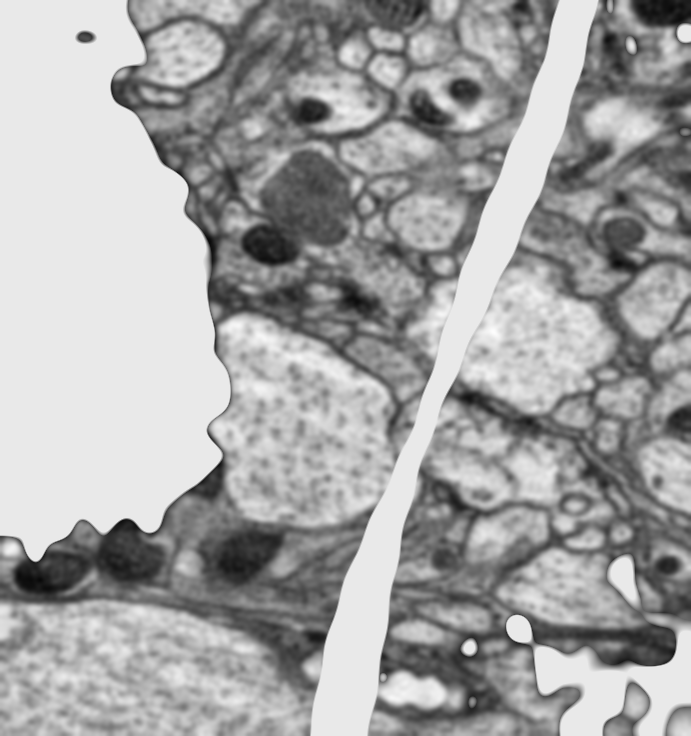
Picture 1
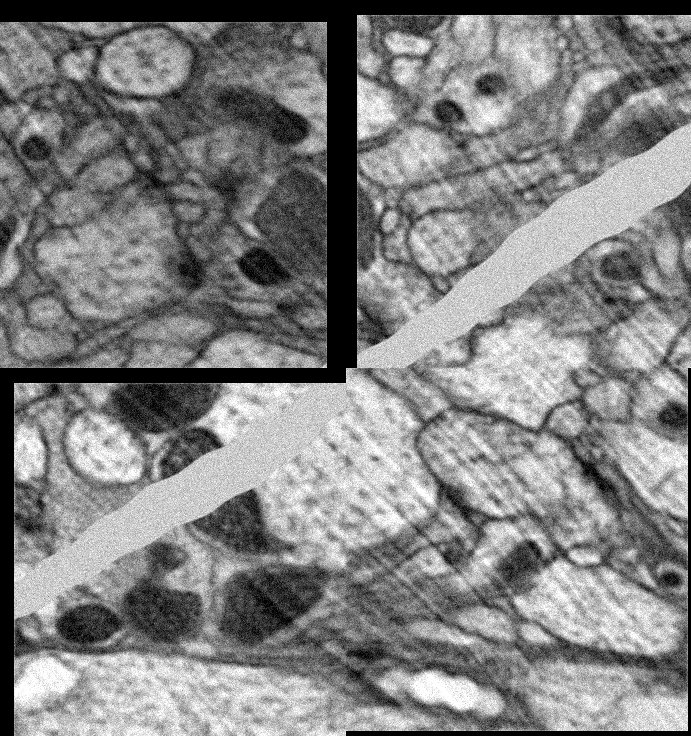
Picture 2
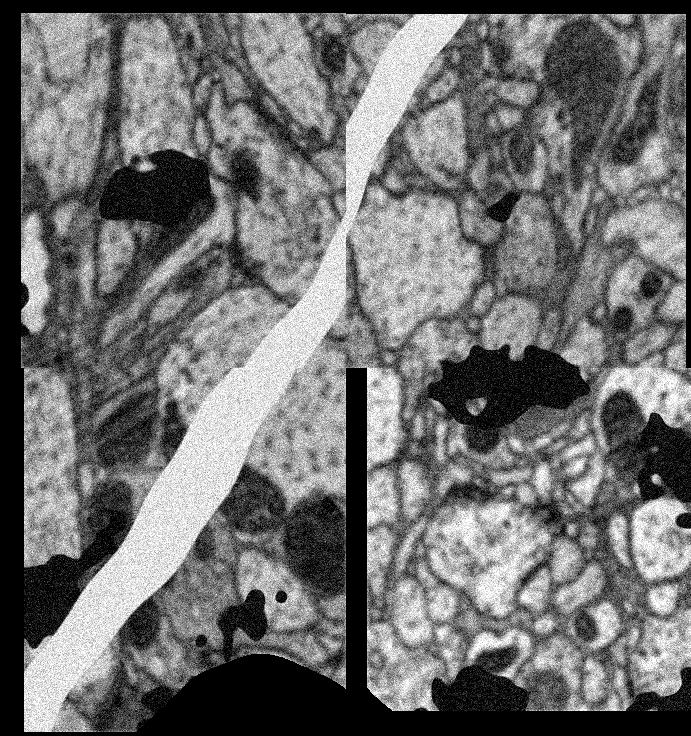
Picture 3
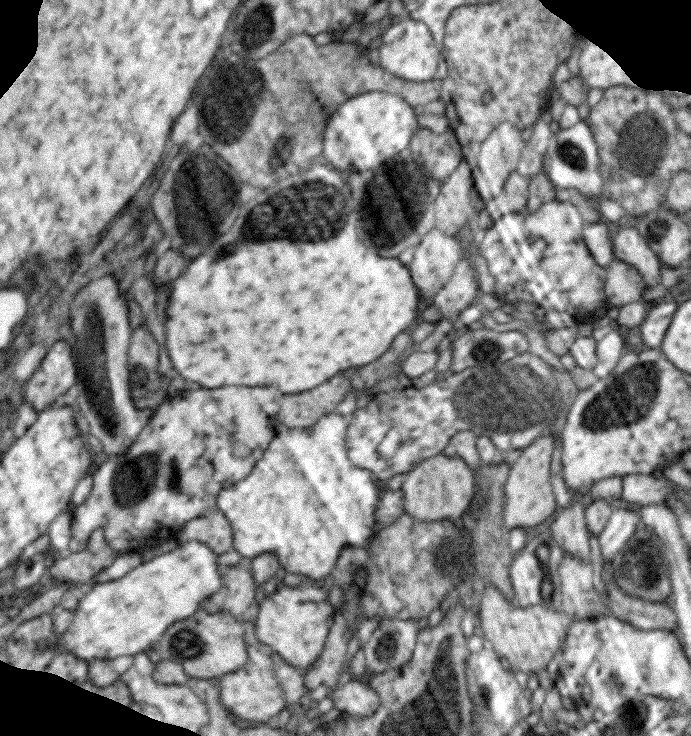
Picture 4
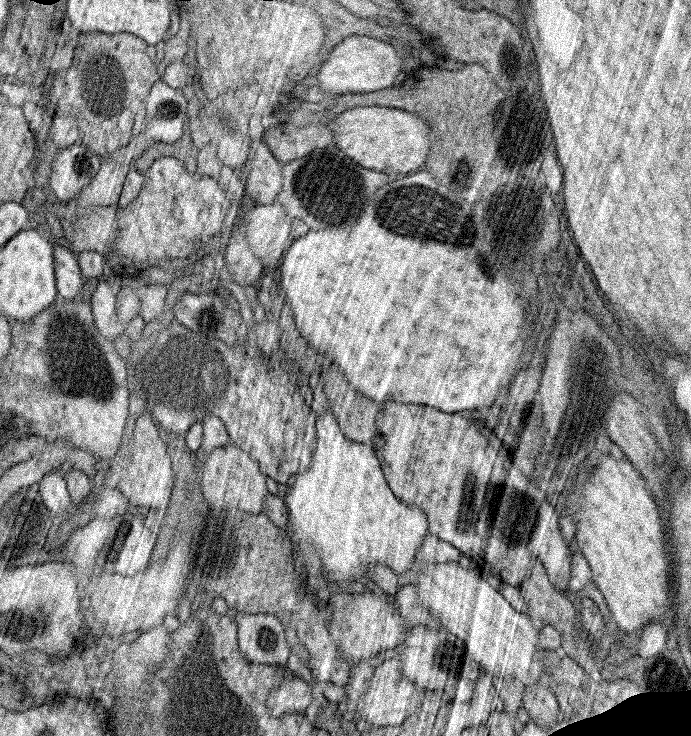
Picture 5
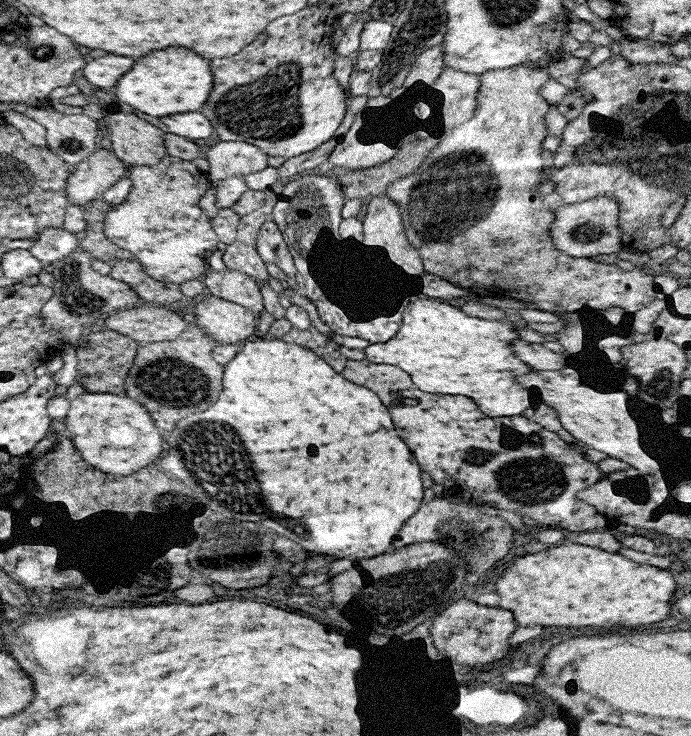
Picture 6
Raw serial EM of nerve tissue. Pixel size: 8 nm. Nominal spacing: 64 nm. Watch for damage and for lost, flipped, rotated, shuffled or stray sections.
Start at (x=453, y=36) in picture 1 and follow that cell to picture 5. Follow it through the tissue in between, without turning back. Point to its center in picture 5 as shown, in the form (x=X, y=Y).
(x=110, y=503)

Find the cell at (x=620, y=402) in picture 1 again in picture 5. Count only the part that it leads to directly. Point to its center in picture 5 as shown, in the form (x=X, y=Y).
(x=414, y=612)

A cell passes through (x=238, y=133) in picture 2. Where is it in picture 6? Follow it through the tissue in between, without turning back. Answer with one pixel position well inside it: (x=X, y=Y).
(x=233, y=159)

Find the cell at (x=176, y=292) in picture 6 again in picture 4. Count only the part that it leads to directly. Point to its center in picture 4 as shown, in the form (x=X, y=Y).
(x=514, y=196)

